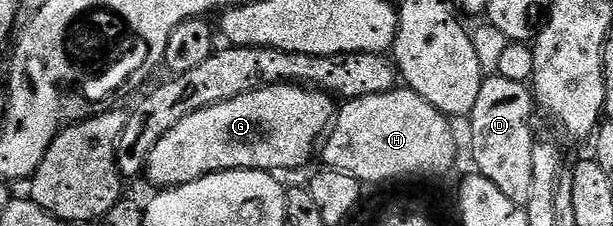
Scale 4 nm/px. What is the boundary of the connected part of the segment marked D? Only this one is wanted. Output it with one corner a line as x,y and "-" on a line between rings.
497,73
486,76
481,85
481,94
477,96
477,105
473,105
469,116
471,122
471,159
475,162
474,170
484,175
509,201
517,206
526,208
529,201
529,193
533,190
533,149
537,142
537,136
531,132
531,118
537,112
537,100
532,88
527,83
509,81

